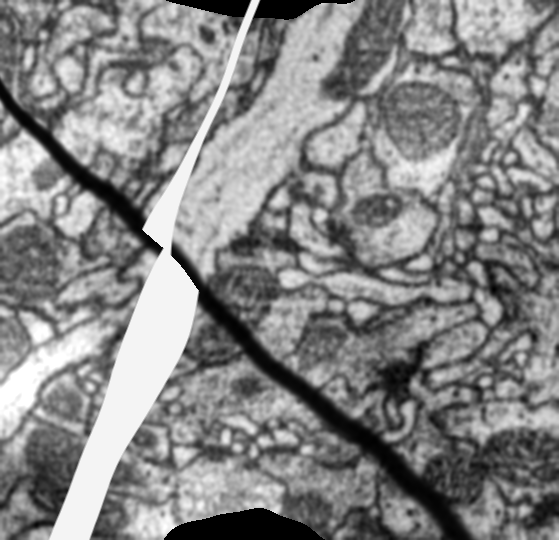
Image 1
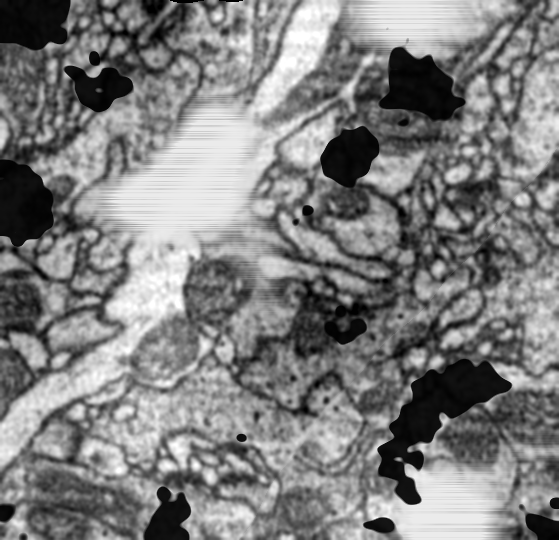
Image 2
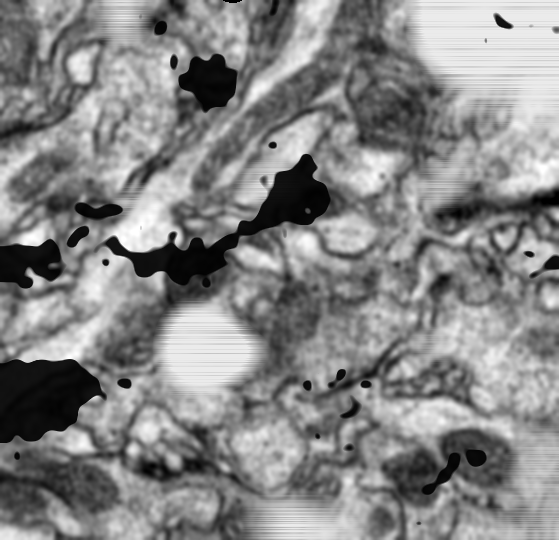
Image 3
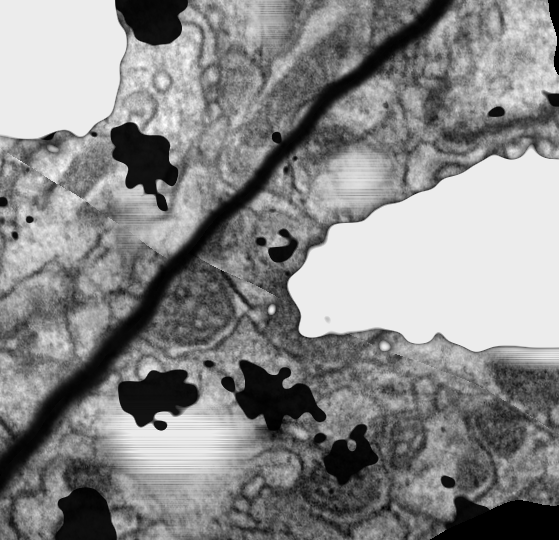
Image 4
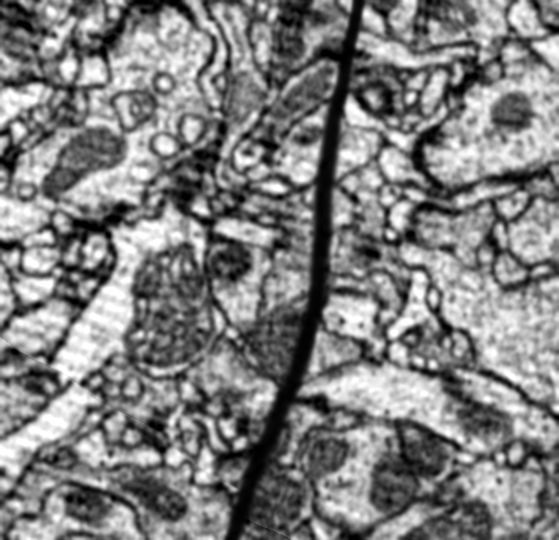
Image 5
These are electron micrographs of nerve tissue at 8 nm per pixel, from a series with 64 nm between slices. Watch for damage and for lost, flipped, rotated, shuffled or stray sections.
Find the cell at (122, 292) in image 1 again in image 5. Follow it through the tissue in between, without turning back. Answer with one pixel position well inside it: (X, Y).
(41, 331)

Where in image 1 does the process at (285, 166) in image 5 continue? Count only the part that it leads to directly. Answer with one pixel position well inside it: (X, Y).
(329, 150)

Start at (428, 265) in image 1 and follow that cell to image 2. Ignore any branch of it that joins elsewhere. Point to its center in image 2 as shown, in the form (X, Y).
(408, 255)

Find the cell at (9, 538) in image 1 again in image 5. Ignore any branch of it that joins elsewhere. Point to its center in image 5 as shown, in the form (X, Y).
(71, 509)

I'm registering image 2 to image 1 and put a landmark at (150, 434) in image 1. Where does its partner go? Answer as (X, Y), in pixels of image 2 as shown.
(110, 455)

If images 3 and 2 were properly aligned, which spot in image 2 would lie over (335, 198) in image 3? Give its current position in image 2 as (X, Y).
(350, 201)

